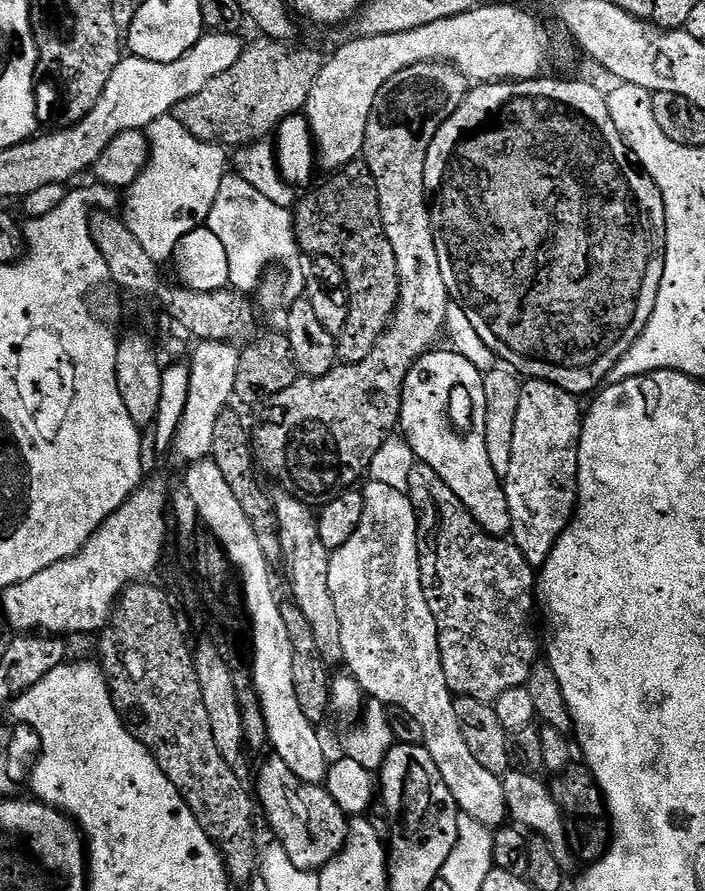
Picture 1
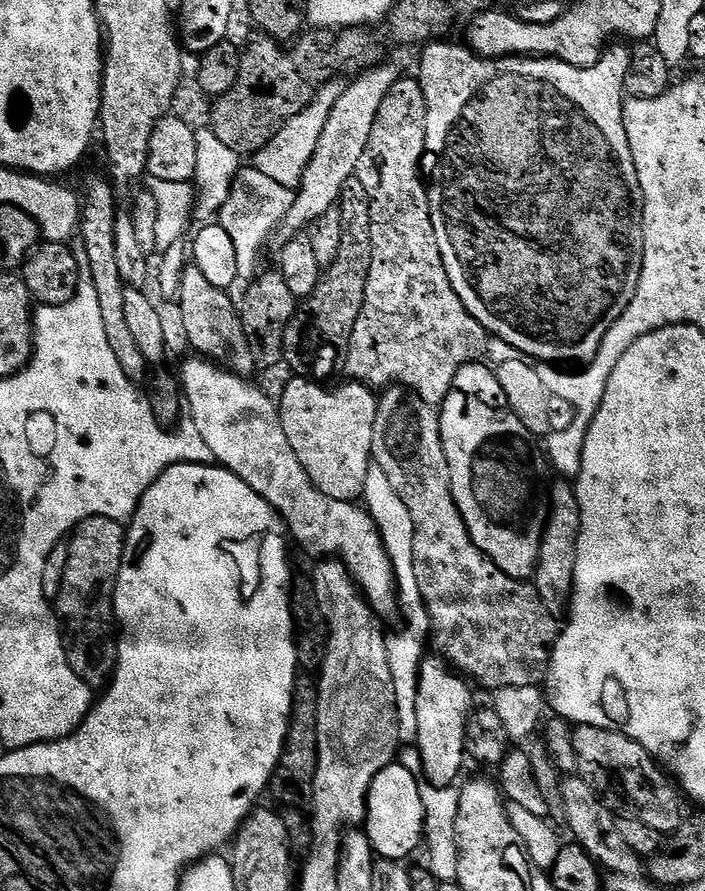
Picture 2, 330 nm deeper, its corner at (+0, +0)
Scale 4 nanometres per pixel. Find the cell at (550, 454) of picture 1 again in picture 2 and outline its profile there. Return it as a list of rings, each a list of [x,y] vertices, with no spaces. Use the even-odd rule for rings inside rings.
[[[568,482],[560,483],[564,484],[553,483],[550,488],[550,511],[548,522],[544,525],[534,577],[538,598],[542,598],[542,606],[546,606],[546,610],[550,610],[550,614],[557,618],[563,617],[572,603],[574,566],[578,558],[578,534],[582,526],[582,514],[575,487]]]

